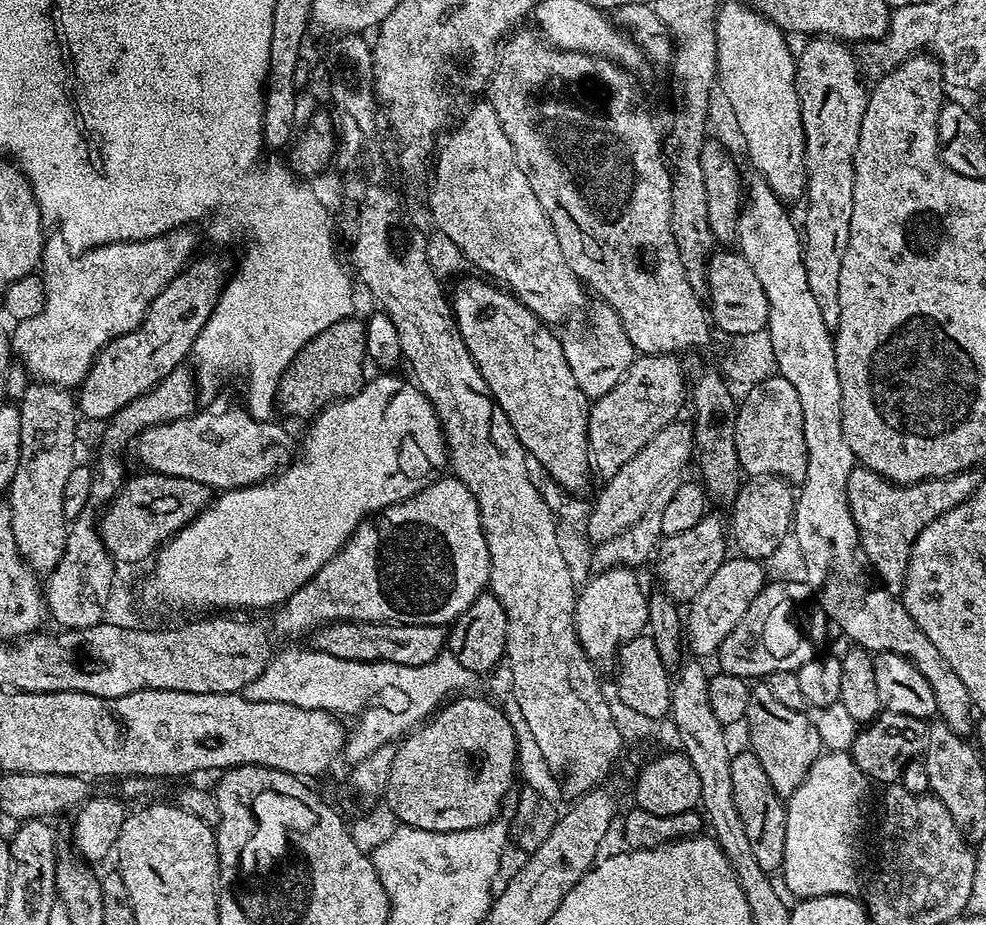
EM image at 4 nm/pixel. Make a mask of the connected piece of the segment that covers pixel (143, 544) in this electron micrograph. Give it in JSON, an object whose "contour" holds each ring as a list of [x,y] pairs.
{"contour":[[[141,471],[141,476],[129,475],[116,497],[103,505],[98,516],[98,531],[106,550],[117,565],[140,564],[151,561],[161,544],[165,544],[175,532],[182,530],[202,511],[213,499],[213,489],[207,488],[202,482],[190,482],[190,478],[174,478],[161,472]]]}

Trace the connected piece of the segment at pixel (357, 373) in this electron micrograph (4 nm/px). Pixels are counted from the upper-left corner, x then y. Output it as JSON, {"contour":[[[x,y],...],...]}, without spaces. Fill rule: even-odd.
{"contour":[[[349,318],[342,322],[334,322],[322,334],[315,336],[290,362],[290,366],[282,374],[280,385],[276,391],[276,403],[281,413],[288,416],[305,416],[311,418],[321,412],[327,404],[336,400],[344,400],[360,389],[364,376],[364,360],[366,364],[366,349],[364,346],[364,320]]]}

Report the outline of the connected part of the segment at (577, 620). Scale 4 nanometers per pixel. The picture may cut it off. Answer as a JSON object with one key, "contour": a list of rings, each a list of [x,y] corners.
{"contour":[[[617,566],[615,568],[606,568],[595,573],[596,577],[593,578],[592,581],[589,582],[588,585],[583,585],[582,591],[576,597],[576,609],[574,610],[574,614],[572,617],[574,618],[574,626],[576,627],[576,633],[578,634],[578,642],[582,646],[582,650],[586,655],[589,656],[591,660],[594,662],[601,662],[600,660],[608,660],[617,655],[621,646],[623,646],[626,642],[630,642],[630,638],[634,638],[635,636],[641,635],[647,629],[648,626],[648,597],[646,595],[646,589],[644,590],[643,586],[640,585],[640,580],[636,577],[637,573],[633,571],[631,568],[625,568],[623,566]]]}

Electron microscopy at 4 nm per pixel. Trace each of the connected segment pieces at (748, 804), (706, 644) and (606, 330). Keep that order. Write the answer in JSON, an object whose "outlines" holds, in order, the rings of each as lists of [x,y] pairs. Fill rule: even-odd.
{"outlines":[[[[750,750],[737,751],[730,762],[730,779],[734,785],[734,806],[738,806],[738,815],[742,817],[742,826],[746,826],[746,839],[750,841],[750,851],[754,854],[758,866],[772,874],[783,865],[786,854],[786,807],[785,801],[770,786],[762,762]]],[[[739,554],[733,555],[734,558],[725,559],[718,570],[714,570],[714,575],[706,586],[690,602],[692,608],[686,612],[686,644],[692,647],[692,652],[696,656],[715,657],[719,653],[722,642],[738,622],[742,622],[742,614],[754,602],[754,598],[766,583],[764,577],[765,565],[759,560],[749,560]]],[[[596,302],[590,308],[587,309],[589,328],[585,332],[572,332],[568,337],[565,335],[562,343],[566,362],[570,362],[570,370],[574,370],[578,386],[582,386],[582,394],[589,398],[599,398],[614,390],[638,353],[630,338],[626,338],[626,330],[622,330],[622,322],[609,304]]]]}

